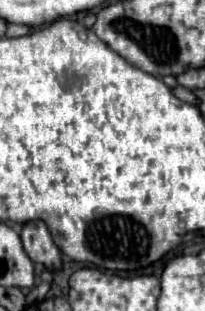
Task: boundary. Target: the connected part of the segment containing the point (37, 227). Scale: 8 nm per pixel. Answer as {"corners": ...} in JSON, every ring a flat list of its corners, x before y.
{"corners":[[36,220,36,222,26,222,22,224,22,246,26,250,26,254,32,258,32,262,44,264,50,270,58,270,62,264,60,258,60,250,54,244,48,228,44,222]]}

